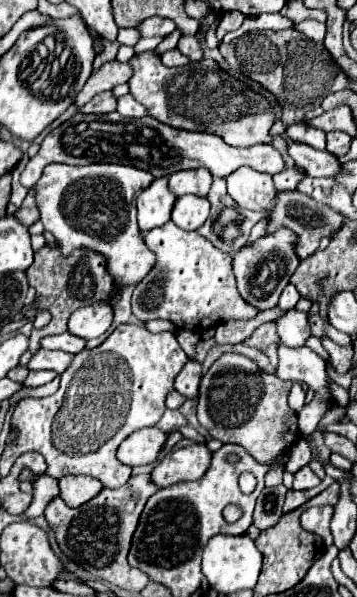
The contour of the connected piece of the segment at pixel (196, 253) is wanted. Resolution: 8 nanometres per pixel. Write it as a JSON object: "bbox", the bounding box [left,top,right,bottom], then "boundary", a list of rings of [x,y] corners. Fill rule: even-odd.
{"bbox":[132,222,258,334],"boundary":[[[166,222],[146,232],[144,242],[156,254],[158,262],[132,294],[132,312],[142,322],[166,318],[178,328],[200,334],[210,326],[236,318],[254,318],[258,314],[250,304],[244,304],[236,290],[232,256],[212,248],[198,232],[186,232],[174,222]]]}

